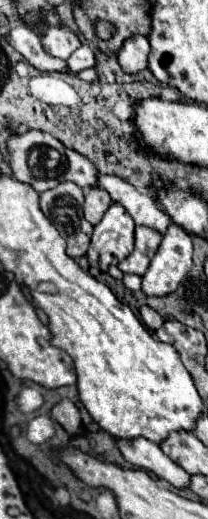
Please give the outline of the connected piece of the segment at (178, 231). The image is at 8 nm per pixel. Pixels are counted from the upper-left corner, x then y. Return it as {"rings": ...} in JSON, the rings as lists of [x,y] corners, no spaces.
{"rings":[[[176,224],[162,236],[160,248],[142,276],[142,292],[148,296],[172,294],[192,268],[192,238]]]}

